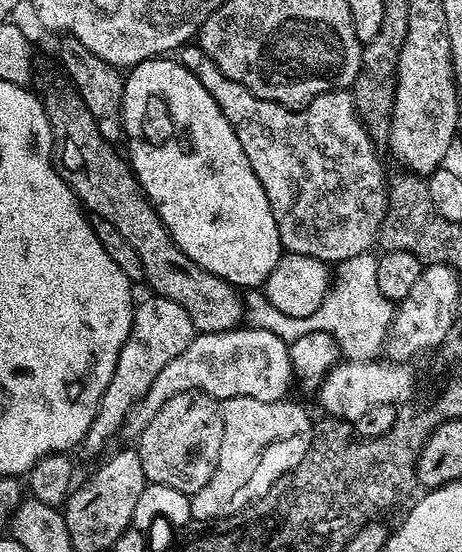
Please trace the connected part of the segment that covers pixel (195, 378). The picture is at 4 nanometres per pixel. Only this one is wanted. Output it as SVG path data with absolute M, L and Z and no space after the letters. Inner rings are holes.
M239 326L235 330L195 334L190 344L152 381L148 393L128 413L122 422L121 434L137 437L156 417L156 413L176 393L203 391L216 400L232 397L256 397L256 401L276 401L289 396L290 383L295 382L294 370L290 364L290 349L287 340L268 333L259 327Z

